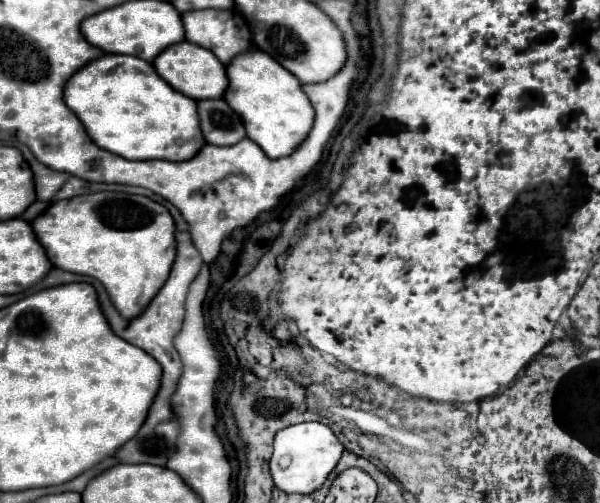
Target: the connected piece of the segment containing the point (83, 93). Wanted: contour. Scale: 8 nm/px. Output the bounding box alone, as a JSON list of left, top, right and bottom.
[64,55,204,161]

